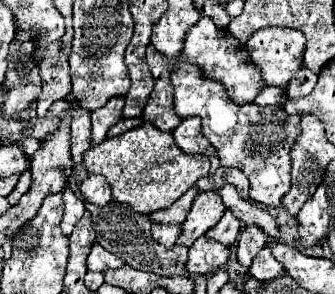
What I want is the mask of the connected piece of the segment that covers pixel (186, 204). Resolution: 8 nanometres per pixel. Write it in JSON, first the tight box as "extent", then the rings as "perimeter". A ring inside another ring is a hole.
{"extent":[150,187,198,223],"perimeter":[[[192,187],[188,189],[176,203],[172,203],[170,207],[162,209],[162,211],[156,211],[150,215],[152,223],[184,223],[188,211],[190,211],[190,205],[194,203],[194,197],[198,195],[198,187]]]}

